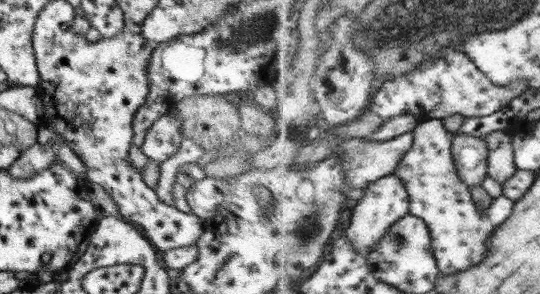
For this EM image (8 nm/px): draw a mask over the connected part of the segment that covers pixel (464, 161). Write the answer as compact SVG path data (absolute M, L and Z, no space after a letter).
M456 134L453 142L454 162L462 182L469 188L482 185L489 176L488 143L468 134Z

